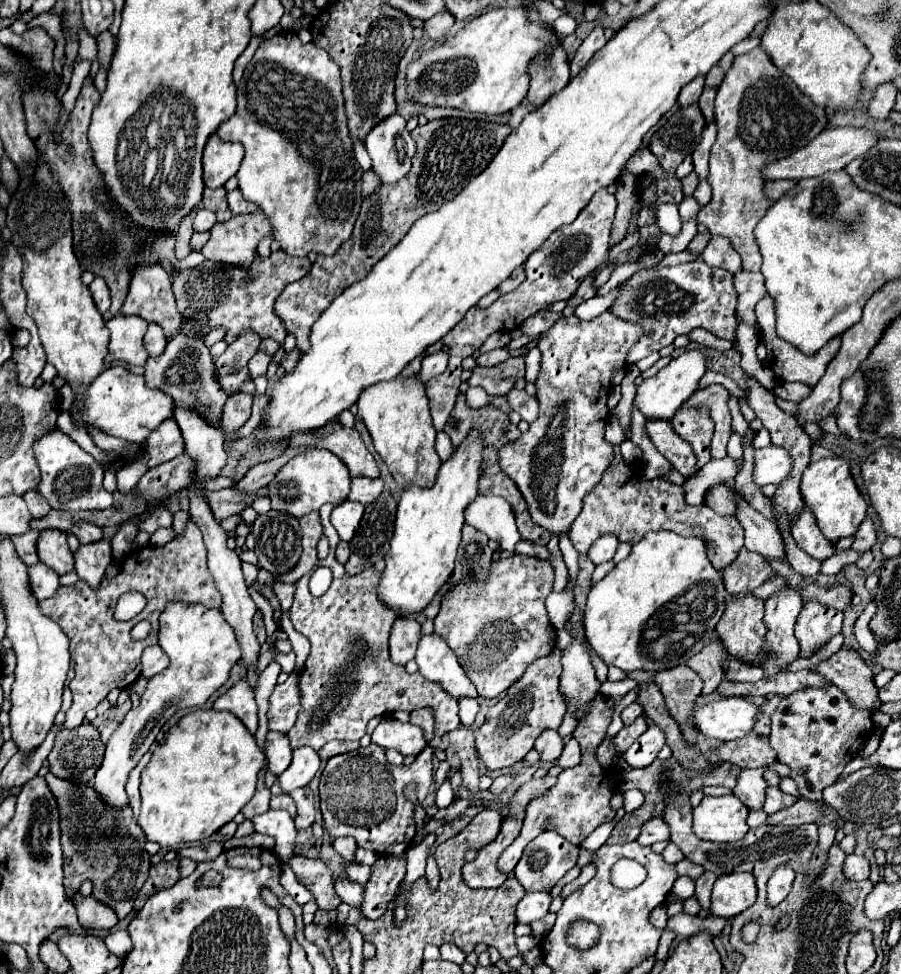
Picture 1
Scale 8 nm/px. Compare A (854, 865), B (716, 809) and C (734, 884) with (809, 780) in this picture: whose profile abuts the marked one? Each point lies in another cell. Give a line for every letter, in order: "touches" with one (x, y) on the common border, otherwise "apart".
A: apart
B: apart
C: apart

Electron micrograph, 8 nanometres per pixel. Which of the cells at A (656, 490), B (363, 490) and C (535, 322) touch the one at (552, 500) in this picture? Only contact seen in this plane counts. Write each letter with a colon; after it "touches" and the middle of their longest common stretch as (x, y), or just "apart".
A: touches (584, 496)
B: apart
C: touches (553, 324)

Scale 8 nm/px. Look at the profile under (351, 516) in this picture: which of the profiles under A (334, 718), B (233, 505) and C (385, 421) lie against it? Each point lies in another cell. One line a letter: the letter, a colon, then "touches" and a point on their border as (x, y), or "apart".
A: touches (333, 525)
B: apart
C: apart

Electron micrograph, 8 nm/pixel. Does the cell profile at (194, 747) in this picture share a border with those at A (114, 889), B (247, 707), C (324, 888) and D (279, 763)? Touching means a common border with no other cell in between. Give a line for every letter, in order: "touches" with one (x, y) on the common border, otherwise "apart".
A: touches (141, 830)
B: touches (237, 718)
C: apart
D: touches (264, 756)

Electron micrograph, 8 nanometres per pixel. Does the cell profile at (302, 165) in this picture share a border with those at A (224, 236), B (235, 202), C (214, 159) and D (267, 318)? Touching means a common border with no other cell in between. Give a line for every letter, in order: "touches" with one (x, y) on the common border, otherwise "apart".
A: touches (268, 219)
B: touches (247, 199)
C: touches (239, 142)
D: touches (291, 255)

